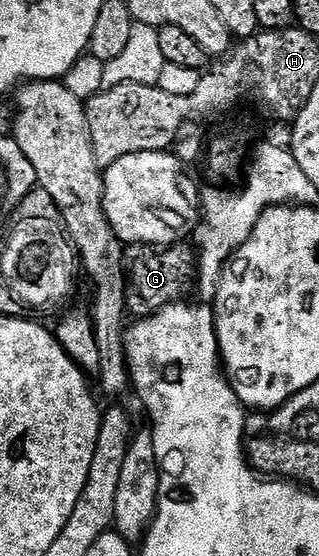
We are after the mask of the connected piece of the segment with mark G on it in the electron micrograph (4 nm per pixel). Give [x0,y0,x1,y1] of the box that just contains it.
[125,242,199,318]

